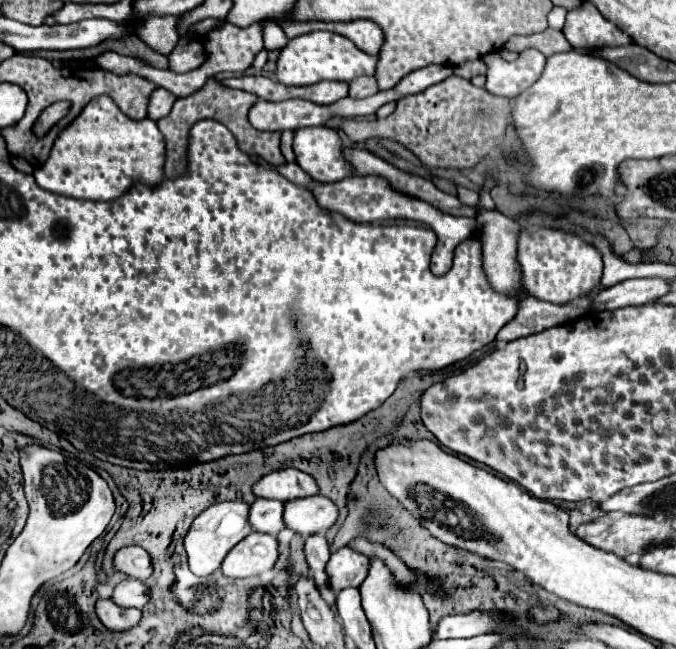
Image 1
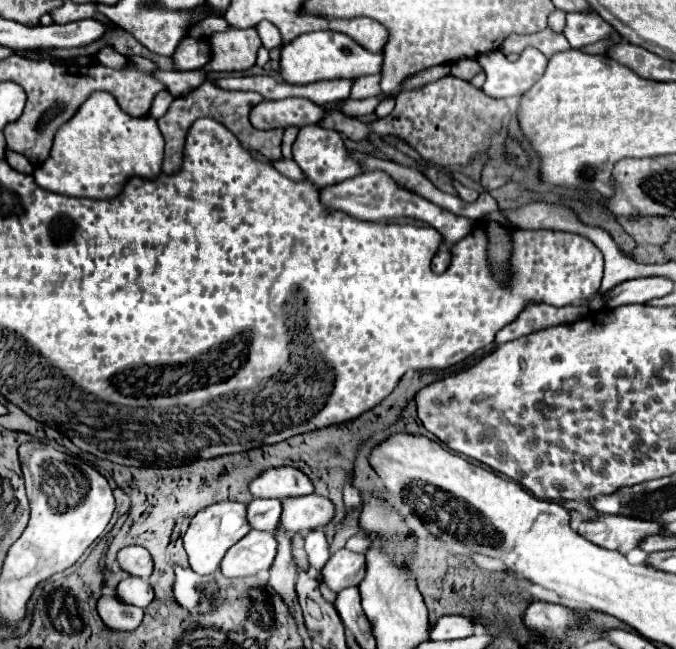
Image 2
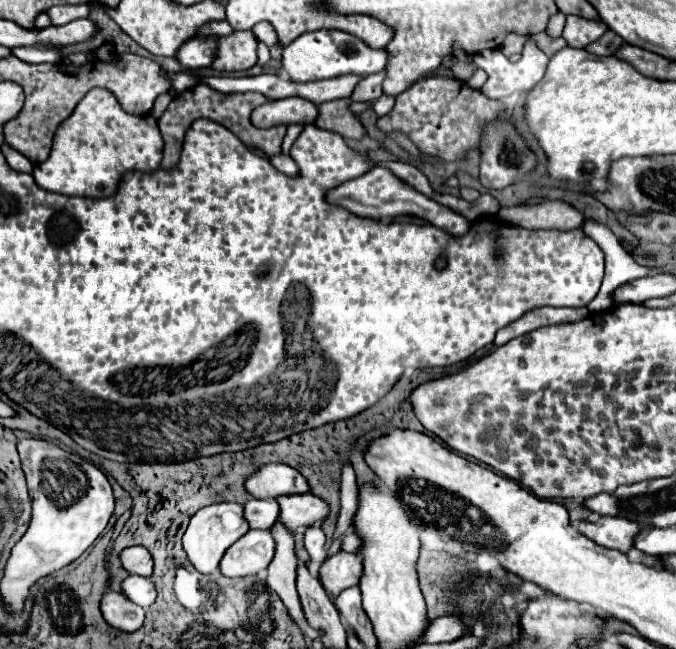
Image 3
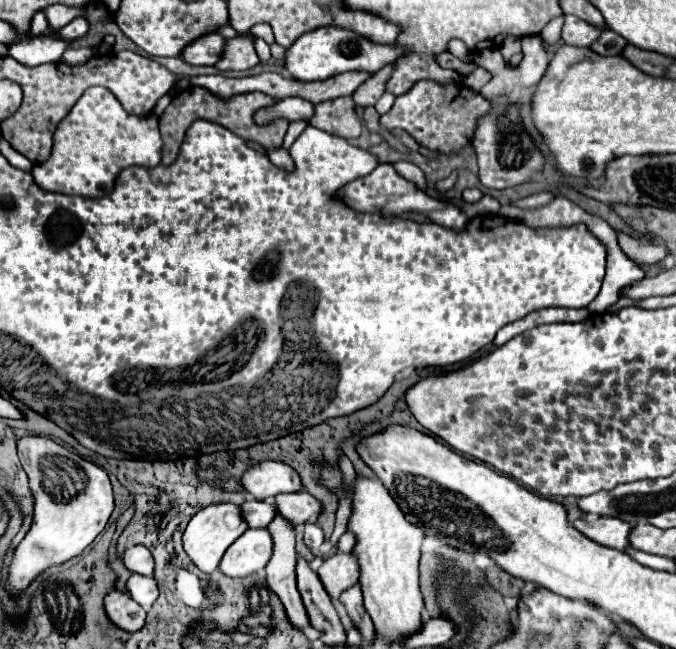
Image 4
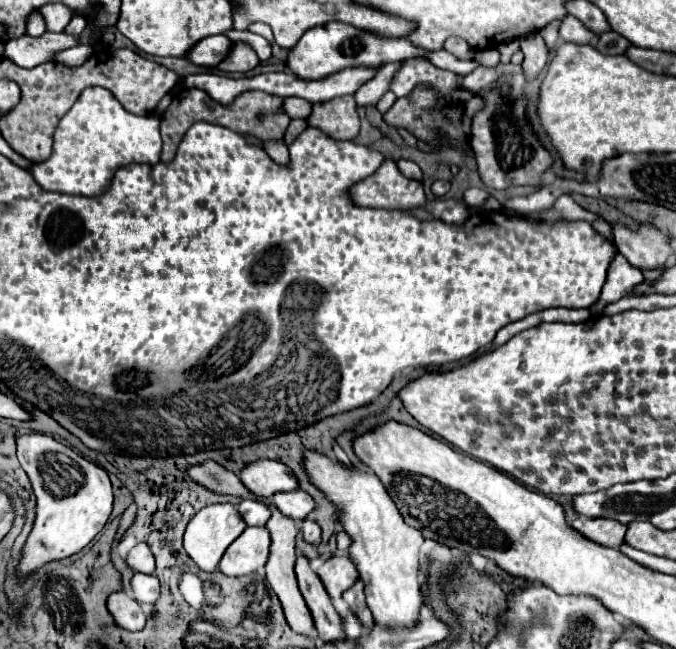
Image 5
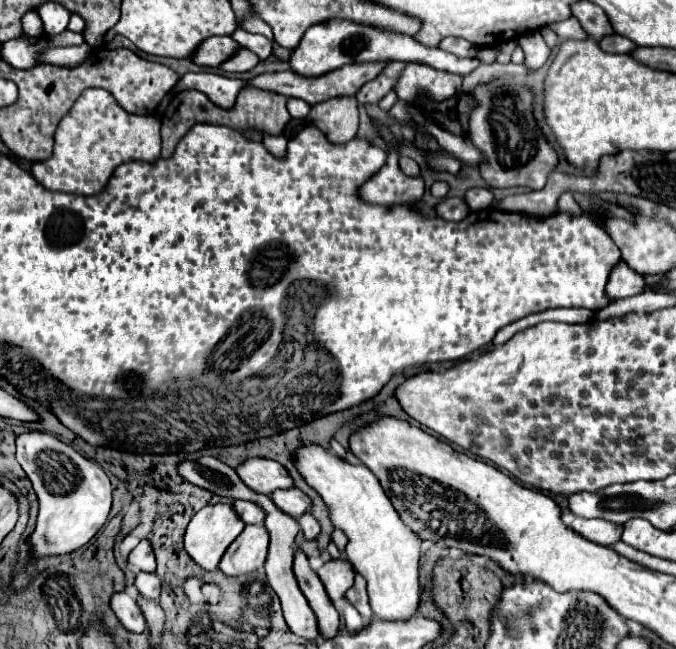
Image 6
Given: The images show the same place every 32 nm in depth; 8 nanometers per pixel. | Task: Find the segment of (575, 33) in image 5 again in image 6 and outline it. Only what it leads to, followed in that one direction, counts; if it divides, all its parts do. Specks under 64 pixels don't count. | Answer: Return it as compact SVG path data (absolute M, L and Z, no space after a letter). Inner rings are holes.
M568 18L562 22L550 22L546 26L550 30L554 30L558 34L558 38L562 38L562 40L568 40L570 36L588 36L588 34L584 34L584 30L580 28L580 22L576 18Z

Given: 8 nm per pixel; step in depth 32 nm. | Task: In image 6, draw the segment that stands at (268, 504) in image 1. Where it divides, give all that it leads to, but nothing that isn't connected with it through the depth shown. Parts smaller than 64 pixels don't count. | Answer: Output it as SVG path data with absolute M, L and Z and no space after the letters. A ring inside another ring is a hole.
M234 500L234 510L236 514L242 518L242 522L246 524L262 524L264 522L264 512L260 512L260 508L256 508L256 504L250 504L246 500Z

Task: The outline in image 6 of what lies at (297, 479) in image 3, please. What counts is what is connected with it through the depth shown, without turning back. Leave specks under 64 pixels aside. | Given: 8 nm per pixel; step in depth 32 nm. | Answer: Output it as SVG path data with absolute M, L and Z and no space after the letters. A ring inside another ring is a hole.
M250 458L236 468L236 474L240 480L250 486L254 492L270 496L276 488L290 488L292 478L288 476L286 468L282 464L276 464L274 460L264 458Z

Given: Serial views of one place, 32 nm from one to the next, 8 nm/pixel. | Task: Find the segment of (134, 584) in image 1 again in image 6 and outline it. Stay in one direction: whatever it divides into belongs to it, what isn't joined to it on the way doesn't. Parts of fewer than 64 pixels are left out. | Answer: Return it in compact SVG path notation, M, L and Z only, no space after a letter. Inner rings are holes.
M140 572L136 576L136 590L142 596L158 598L160 596L160 578L154 572Z

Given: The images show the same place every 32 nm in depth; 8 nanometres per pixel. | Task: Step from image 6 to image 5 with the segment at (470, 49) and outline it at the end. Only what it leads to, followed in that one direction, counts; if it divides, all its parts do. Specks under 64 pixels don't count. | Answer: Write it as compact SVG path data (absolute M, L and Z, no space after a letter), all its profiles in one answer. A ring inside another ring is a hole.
M458 38L458 40L446 40L444 42L444 50L452 52L458 58L474 58L474 48L470 48L468 42L462 40L462 38Z

